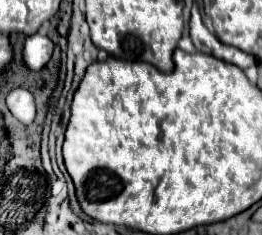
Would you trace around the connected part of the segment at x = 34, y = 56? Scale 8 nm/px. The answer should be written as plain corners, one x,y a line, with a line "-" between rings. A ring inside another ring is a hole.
33,34
25,40
23,58
31,70
41,70
51,60
51,54
53,54
53,42
47,36

